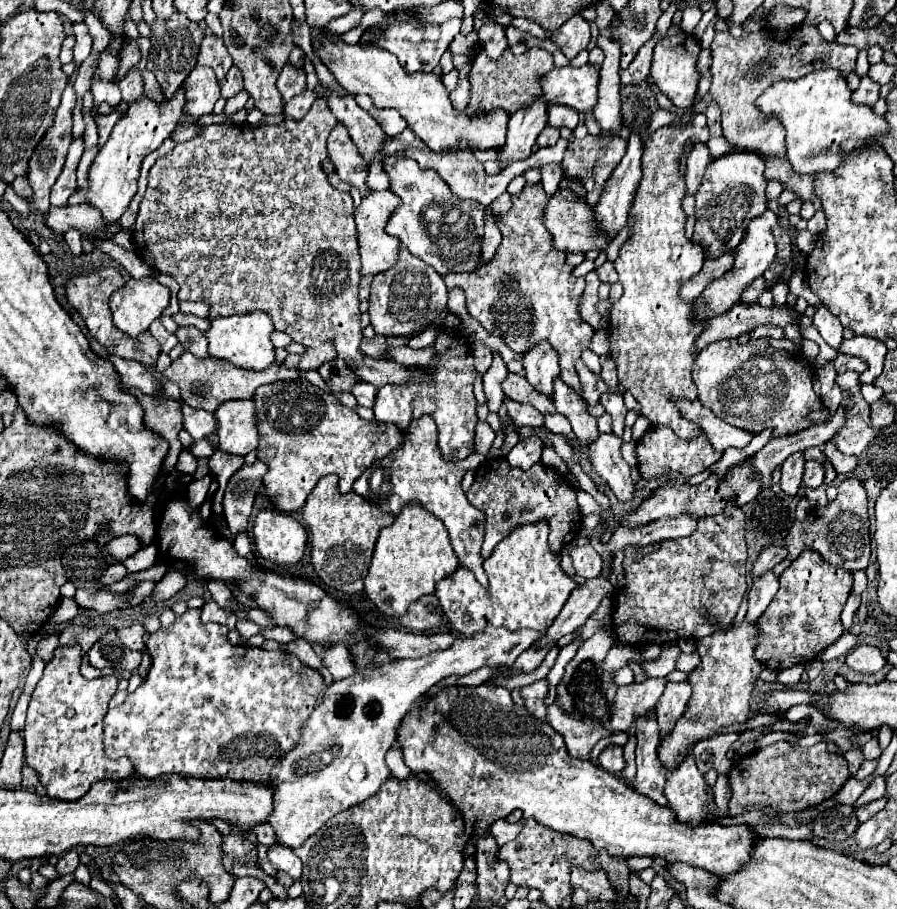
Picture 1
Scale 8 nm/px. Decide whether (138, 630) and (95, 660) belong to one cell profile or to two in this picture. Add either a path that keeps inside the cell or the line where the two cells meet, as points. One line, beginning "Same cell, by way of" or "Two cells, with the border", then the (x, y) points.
Two cells, with the border (116, 630), (119, 640), (128, 649), (141, 652)

